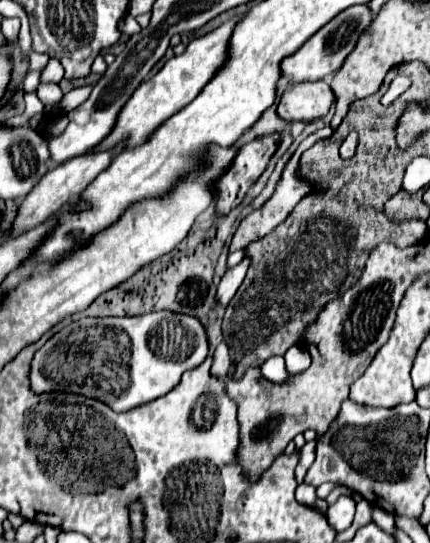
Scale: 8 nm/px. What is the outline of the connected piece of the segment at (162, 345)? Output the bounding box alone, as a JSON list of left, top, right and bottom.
[30,311,208,411]

